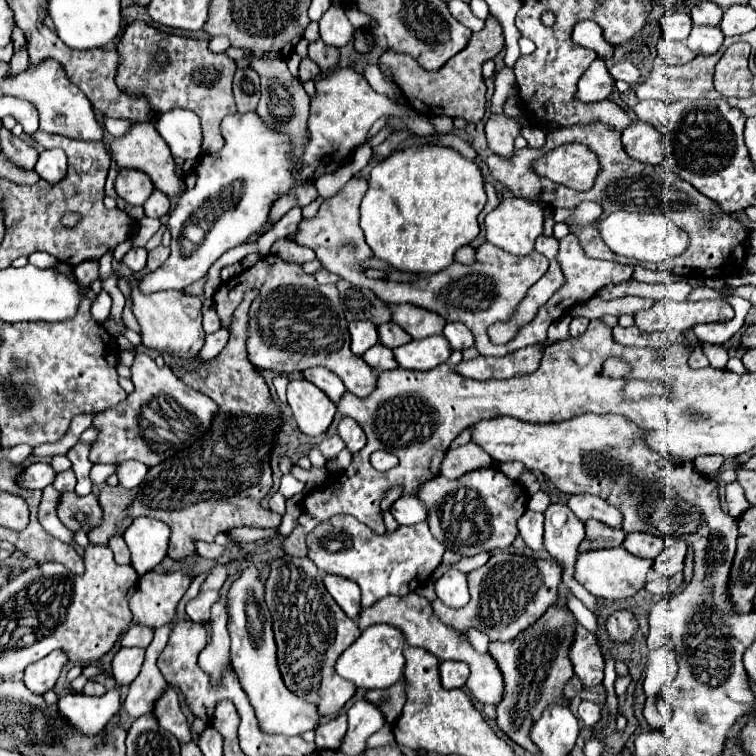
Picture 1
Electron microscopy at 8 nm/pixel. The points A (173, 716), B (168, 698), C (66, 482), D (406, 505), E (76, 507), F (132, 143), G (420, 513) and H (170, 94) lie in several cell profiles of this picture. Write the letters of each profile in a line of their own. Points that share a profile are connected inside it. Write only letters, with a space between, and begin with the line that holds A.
A B
C
D G
E
F
H

